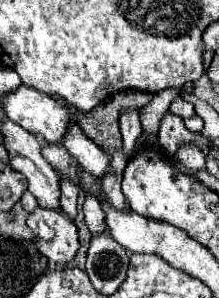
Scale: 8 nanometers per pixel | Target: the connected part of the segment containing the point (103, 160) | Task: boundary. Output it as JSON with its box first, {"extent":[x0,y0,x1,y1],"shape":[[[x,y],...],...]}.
{"extent":[62,125,110,181],"shape":[[[76,125],[70,127],[70,133],[64,137],[62,145],[72,157],[78,159],[82,171],[94,175],[98,181],[102,181],[102,177],[110,171],[110,155],[106,155],[96,143],[92,143]]]}

